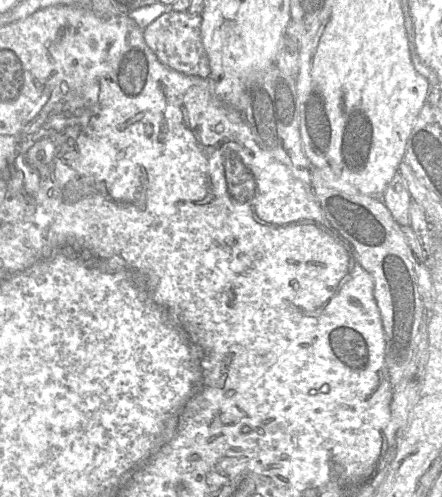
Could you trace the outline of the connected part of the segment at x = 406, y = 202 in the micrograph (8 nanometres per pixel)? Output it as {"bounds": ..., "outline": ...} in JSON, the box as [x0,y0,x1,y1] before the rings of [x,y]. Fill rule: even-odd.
{"bounds":[382,172,411,227],"outline":[[[399,172],[388,184],[382,200],[400,227],[410,225],[411,196]]]}

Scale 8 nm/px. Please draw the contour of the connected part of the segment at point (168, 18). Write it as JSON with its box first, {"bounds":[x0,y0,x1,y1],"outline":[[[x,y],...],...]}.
{"bounds":[143,10,210,78],"outline":[[[169,10],[143,29],[144,41],[165,66],[186,75],[209,78],[210,63],[202,42],[201,24],[201,15]]]}

